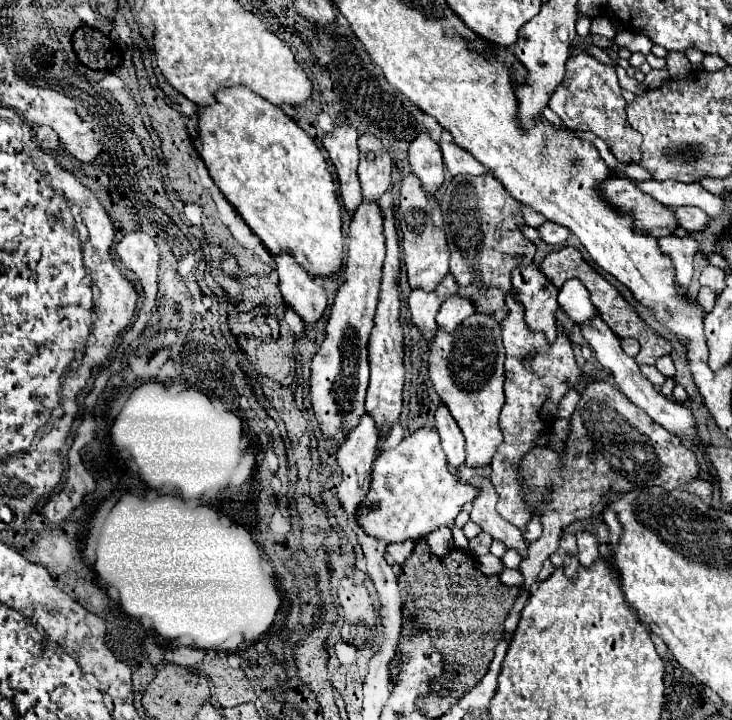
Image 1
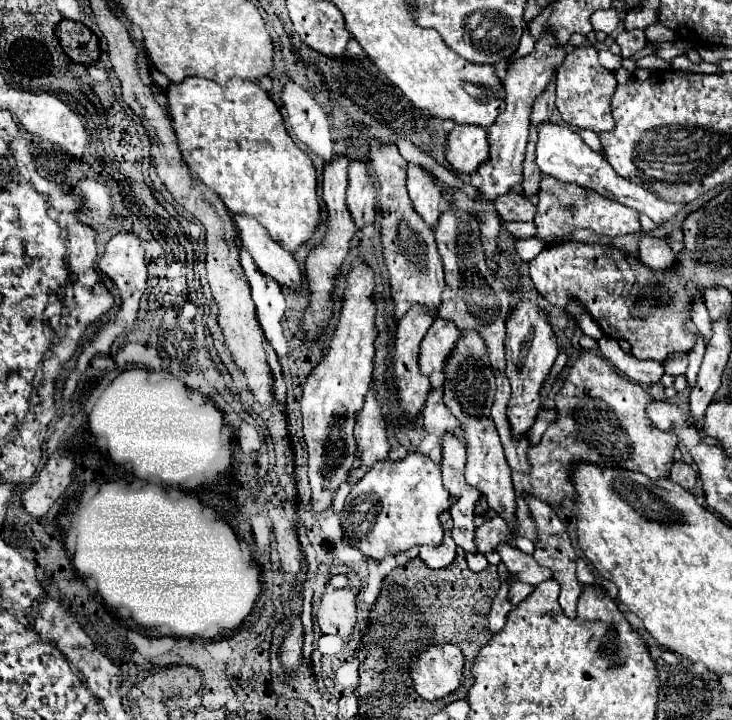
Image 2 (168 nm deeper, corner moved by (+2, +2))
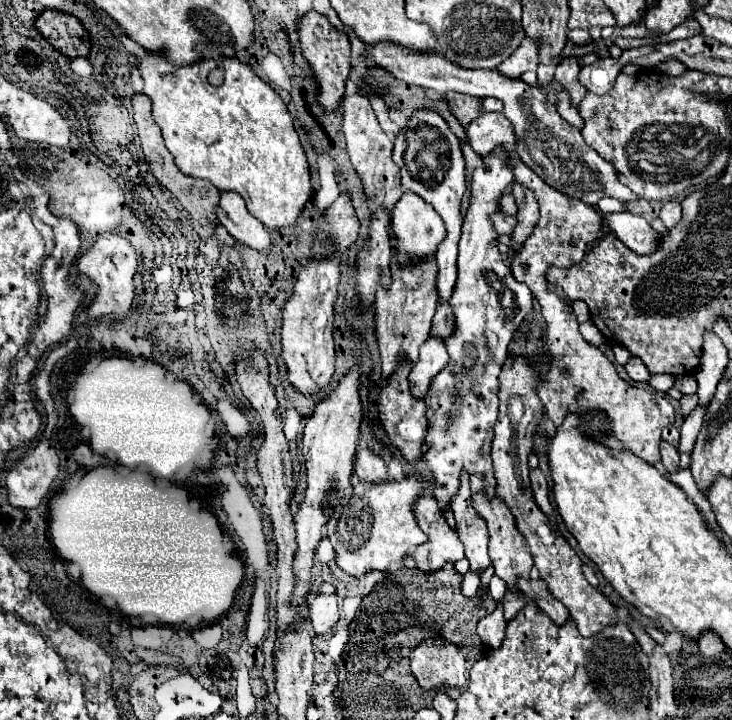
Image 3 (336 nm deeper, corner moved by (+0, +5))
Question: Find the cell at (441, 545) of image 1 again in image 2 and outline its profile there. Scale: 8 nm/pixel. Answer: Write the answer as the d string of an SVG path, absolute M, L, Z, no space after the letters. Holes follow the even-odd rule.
M448 520L444 524L444 540L442 544L438 546L420 546L420 558L426 562L426 566L430 568L444 568L448 566L454 556L456 556L456 544L450 536L450 530L452 530L452 520Z

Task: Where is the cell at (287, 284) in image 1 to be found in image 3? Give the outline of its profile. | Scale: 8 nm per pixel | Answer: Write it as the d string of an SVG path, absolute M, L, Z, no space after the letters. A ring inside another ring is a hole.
M220 191L220 203L216 209L216 217L236 241L240 241L252 249L258 249L258 251L270 249L272 243L270 243L268 231L256 217L252 217L248 213L248 209L244 207L244 201L242 201L242 197L238 197L238 193Z

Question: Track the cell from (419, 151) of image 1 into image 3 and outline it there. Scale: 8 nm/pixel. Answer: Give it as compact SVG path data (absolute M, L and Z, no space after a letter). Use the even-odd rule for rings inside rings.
M406 193L392 211L392 233L396 237L400 267L410 267L420 263L422 259L430 259L436 255L438 243L446 237L446 227L442 217L436 213L436 209L430 203L422 201L422 197L414 193Z

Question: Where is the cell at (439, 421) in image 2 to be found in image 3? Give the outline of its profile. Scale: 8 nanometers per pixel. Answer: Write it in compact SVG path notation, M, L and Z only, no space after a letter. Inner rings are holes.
M496 149L496 153L490 153L482 159L484 169L474 171L472 199L462 225L458 279L450 299L454 313L454 333L444 341L450 361L434 377L432 387L424 399L428 419L428 451L424 453L424 461L428 463L428 469L434 477L436 491L432 491L432 497L438 501L442 515L450 507L450 501L460 487L462 471L466 471L470 477L472 493L482 491L488 499L494 497L496 485L490 461L490 445L494 435L492 429L498 417L498 375L514 331L532 311L534 301L530 289L514 281L510 267L506 267L502 261L496 247L498 235L490 225L490 213L500 211L500 195L510 191L514 183L514 175L504 163L506 157L506 151Z

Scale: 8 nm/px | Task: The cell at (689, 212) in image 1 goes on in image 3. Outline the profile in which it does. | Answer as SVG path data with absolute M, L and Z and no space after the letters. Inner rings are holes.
M380 41L374 45L366 45L368 51L374 57L376 67L386 69L396 79L418 85L418 87L430 87L438 91L440 95L448 91L458 91L474 97L496 97L504 103L504 115L512 121L516 127L516 153L518 157L550 187L562 191L570 199L584 201L588 205L596 205L602 197L614 197L620 201L636 201L640 197L634 197L626 185L616 181L614 167L608 161L602 161L594 149L590 149L584 141L580 131L566 123L556 109L546 101L544 93L538 87L530 87L524 81L508 81L496 69L462 69L458 65L452 65L446 61L446 57L438 53L426 53L426 51L414 51L406 49L394 41Z

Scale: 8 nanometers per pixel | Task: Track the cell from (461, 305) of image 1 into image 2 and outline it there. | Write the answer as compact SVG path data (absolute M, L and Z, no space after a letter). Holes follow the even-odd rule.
M434 320L420 344L420 368L426 376L430 376L436 370L442 370L444 360L448 352L454 348L458 336L460 330L456 328L456 324L452 324L452 320Z

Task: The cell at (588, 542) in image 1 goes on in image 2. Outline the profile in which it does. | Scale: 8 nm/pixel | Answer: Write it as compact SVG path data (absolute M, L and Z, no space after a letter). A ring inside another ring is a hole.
M578 558L578 580L580 580L582 584L594 582L594 572L592 572L590 564L588 564L584 558Z

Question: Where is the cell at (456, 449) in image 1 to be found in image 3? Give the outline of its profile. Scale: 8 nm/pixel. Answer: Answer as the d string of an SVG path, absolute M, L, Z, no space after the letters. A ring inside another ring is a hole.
M462 477L462 485L452 501L452 513L456 519L458 537L464 545L466 559L470 561L470 571L482 575L490 567L488 533L486 533L486 523L482 521L482 517L478 517L478 513L474 513L470 495L472 495L472 491L470 491L468 479Z

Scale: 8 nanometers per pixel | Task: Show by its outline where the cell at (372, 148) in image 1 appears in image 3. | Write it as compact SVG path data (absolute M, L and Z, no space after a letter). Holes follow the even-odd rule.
M342 193L324 213L320 231L312 243L314 257L328 257L334 251L346 251L358 239L360 221L352 209L352 201Z

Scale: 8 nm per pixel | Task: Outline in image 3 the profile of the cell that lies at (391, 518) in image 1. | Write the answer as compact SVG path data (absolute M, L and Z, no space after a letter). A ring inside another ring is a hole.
M406 477L382 485L358 483L348 505L334 507L334 513L326 523L328 539L336 553L336 565L352 577L360 577L374 569L390 571L400 567L404 557L426 541L426 535L418 529L412 511L418 495L424 495L422 477Z

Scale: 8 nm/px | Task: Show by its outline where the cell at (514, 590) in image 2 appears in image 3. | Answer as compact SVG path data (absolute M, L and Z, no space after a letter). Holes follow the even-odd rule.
M508 591L508 593L504 595L504 599L502 599L504 619L506 619L506 621L512 621L514 615L516 615L524 605L526 605L526 597L524 597L520 591L516 591L516 593Z

